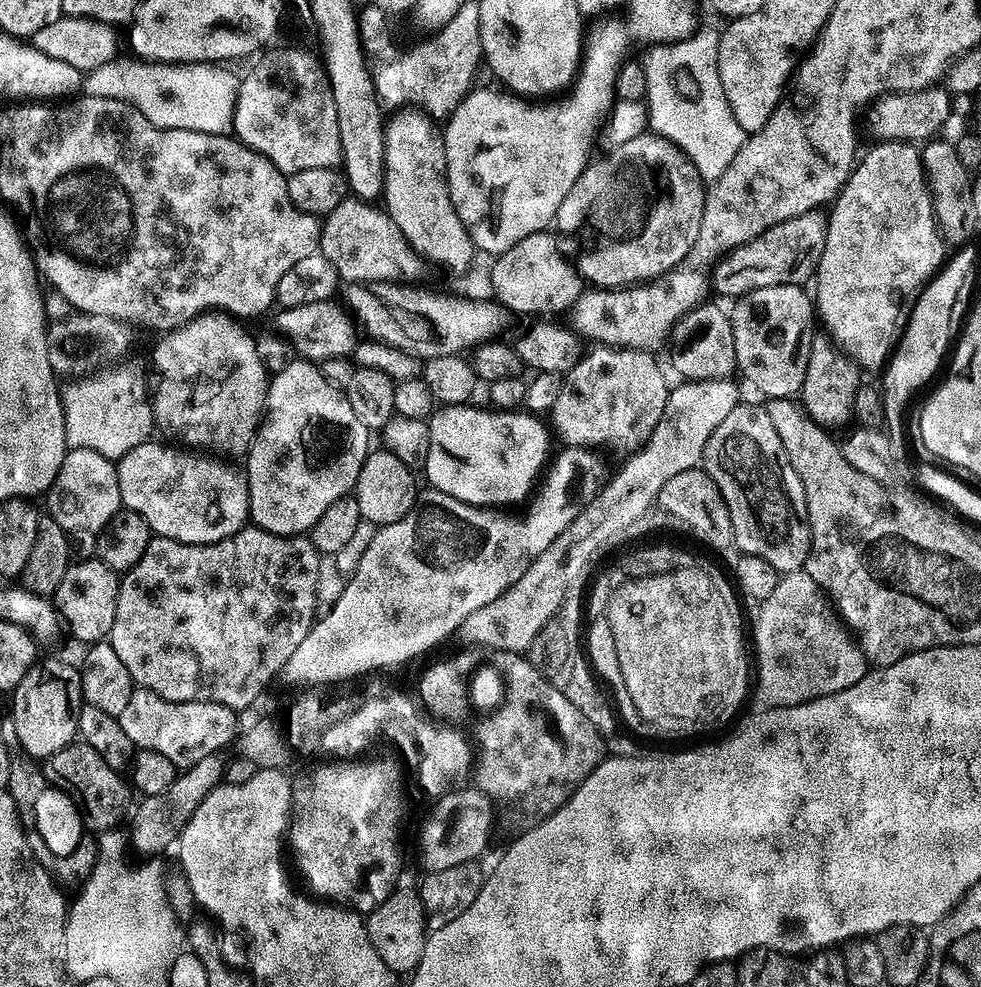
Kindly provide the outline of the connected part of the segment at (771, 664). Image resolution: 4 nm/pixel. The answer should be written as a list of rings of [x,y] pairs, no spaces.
[[[801,570],[783,573],[770,598],[759,601],[757,608],[760,609],[756,612],[756,625],[753,626],[752,632],[750,628],[751,639],[752,636],[756,639],[754,668],[755,671],[756,668],[760,671],[760,688],[771,707],[798,706],[802,702],[810,702],[838,690],[846,690],[870,671],[868,660],[855,635],[840,619],[832,601],[825,596],[818,582],[810,578],[808,572]]]

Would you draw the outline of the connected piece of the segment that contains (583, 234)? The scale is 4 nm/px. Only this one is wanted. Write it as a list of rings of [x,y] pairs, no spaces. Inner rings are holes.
[[[643,134],[626,142],[625,145],[611,149],[607,154],[609,156],[602,160],[598,160],[594,164],[593,162],[589,163],[578,178],[578,182],[574,182],[570,194],[566,194],[566,198],[562,198],[562,206],[558,206],[554,228],[557,233],[565,232],[568,236],[577,236],[580,239],[580,248],[584,253],[578,258],[575,257],[574,267],[580,273],[580,279],[585,285],[596,290],[619,290],[647,284],[651,280],[657,280],[660,276],[667,275],[672,268],[683,265],[685,258],[688,257],[694,246],[694,242],[698,242],[698,230],[702,230],[706,190],[700,177],[696,174],[696,169],[689,165],[684,153],[677,150],[661,136]]]

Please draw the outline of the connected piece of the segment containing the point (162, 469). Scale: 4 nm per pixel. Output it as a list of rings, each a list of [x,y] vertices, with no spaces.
[[[156,438],[145,441],[144,444],[135,446],[134,449],[126,453],[124,457],[115,461],[116,473],[118,474],[118,490],[120,491],[121,505],[127,511],[142,514],[142,518],[146,518],[146,522],[152,527],[153,533],[157,536],[165,536],[171,540],[177,540],[183,544],[213,544],[227,536],[233,536],[239,528],[245,527],[249,523],[248,514],[248,478],[243,471],[240,472],[236,468],[231,468],[228,464],[223,464],[212,454],[205,454],[200,450],[189,450],[187,447],[179,446],[175,448],[172,444],[159,444]]]

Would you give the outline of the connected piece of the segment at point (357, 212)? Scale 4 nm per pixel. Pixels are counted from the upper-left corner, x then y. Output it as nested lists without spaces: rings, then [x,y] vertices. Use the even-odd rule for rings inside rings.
[[[349,198],[338,202],[329,216],[323,217],[320,226],[320,253],[334,266],[341,281],[363,284],[373,280],[397,281],[399,278],[416,278],[426,269],[426,261],[406,242],[402,230],[388,216],[371,203]]]

